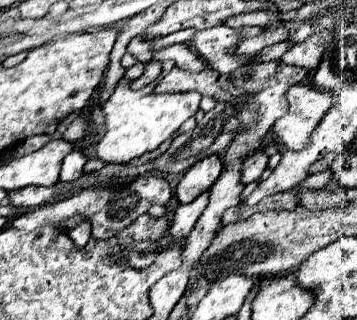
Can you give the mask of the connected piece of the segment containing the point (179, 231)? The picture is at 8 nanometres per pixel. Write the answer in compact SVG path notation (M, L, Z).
M204 191L202 195L198 195L192 203L188 205L180 205L176 209L176 215L174 215L174 221L172 221L172 227L170 227L170 235L174 239L184 239L188 237L188 233L192 231L194 223L198 221L198 217L202 215L204 207L208 203L208 191Z

